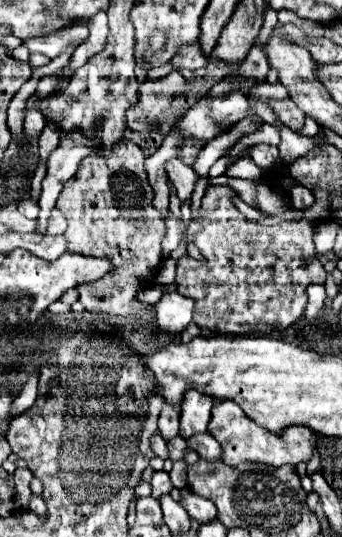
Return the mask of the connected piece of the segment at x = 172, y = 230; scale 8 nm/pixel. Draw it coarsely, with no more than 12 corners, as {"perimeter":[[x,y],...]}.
{"perimeter":[[172,211],[165,219],[167,235],[162,257],[168,258],[180,243],[178,218]]}

